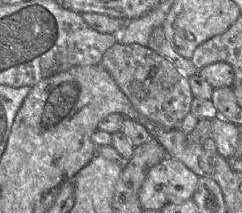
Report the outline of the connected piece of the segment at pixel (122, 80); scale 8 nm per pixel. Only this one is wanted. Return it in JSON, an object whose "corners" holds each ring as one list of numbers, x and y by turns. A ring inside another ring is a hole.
{"corners":[[116,42,103,54,100,65,107,70,134,108,166,129,179,129,194,99,189,80,167,58,137,43]]}

